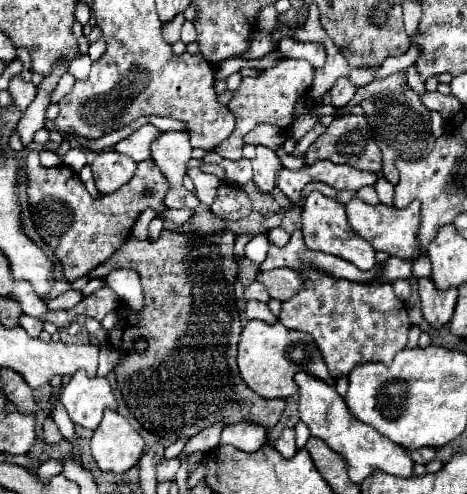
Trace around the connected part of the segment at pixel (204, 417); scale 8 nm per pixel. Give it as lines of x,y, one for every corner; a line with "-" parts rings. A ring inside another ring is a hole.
166,229
156,241
138,241
134,237
128,237
128,241
108,261
88,273
90,279
104,279
114,269
130,267
136,269
142,279
142,289
146,295
146,307
142,315
138,315
138,319
126,319
126,307
120,309
120,321
108,333
108,343
116,349
122,349
116,377
128,409
138,419
138,423
156,437
176,441
180,429
204,429
212,425
212,421
220,421
220,417
224,417
224,423
252,421
262,425
266,433
270,433
284,411
284,399
264,399
254,393
242,381
236,365
236,345
242,325
232,289
238,273
238,265
234,261
234,239
236,237
232,231
214,235
186,235
-
138,337
144,337
148,341
148,349
144,353
128,353
128,347
134,347
134,341

